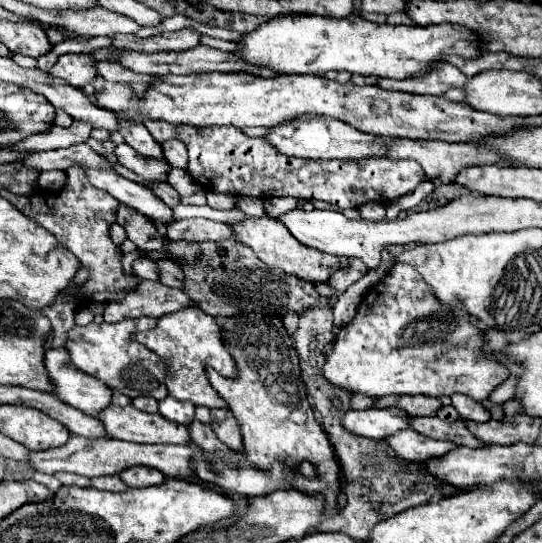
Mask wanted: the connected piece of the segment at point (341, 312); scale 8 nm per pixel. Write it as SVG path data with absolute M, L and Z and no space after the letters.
M383 263L381 269L379 269L379 273L367 273L363 279L355 281L355 283L337 299L337 303L333 305L335 327L337 327L337 329L343 329L343 327L347 327L347 325L351 323L351 319L355 317L357 307L359 307L365 291L367 291L371 285L375 285L379 279L383 279L385 275L387 275L387 272L385 271L385 263Z

